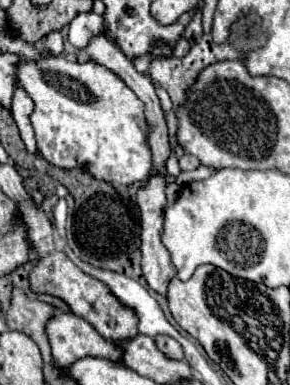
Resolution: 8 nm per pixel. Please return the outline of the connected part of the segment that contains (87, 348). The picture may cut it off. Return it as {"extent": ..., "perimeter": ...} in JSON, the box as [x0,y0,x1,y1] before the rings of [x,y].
{"extent":[47,311,123,367],"perimeter":[[[59,311],[47,323],[47,335],[57,367],[69,367],[87,355],[123,365],[123,349],[117,343],[103,339],[85,319],[73,313]]]}

